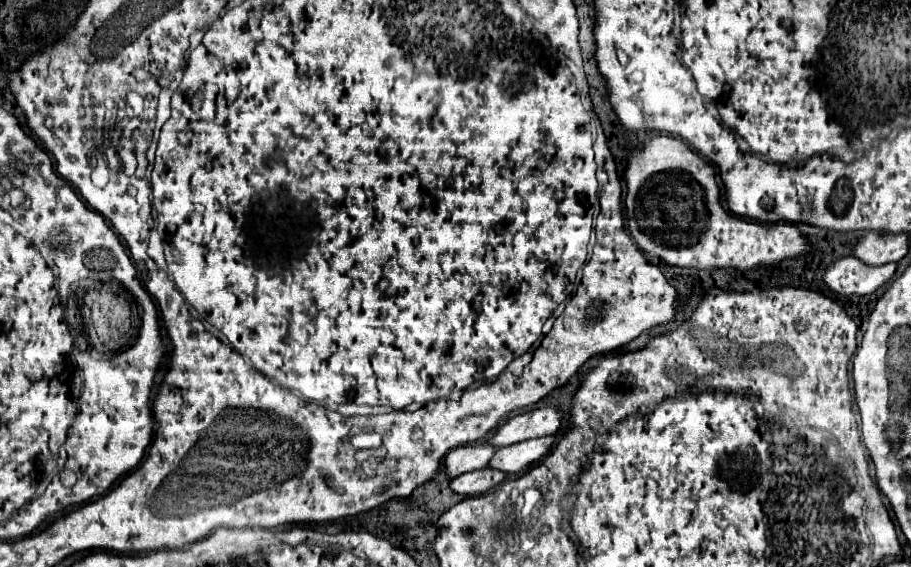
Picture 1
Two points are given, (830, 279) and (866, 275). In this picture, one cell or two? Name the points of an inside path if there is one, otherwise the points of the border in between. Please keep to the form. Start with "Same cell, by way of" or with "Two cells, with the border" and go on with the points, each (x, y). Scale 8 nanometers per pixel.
Same cell, by way of (848, 263)

